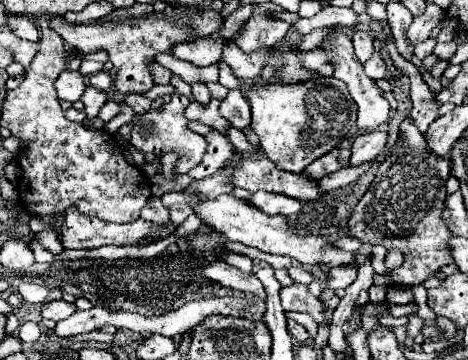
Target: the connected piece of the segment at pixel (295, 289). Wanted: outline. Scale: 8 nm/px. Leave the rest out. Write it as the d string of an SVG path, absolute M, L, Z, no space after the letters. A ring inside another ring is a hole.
M289 285L289 287L281 287L281 305L285 311L305 311L309 315L313 315L313 319L317 323L323 323L323 305L317 297L313 297L309 293L309 289L305 285Z

